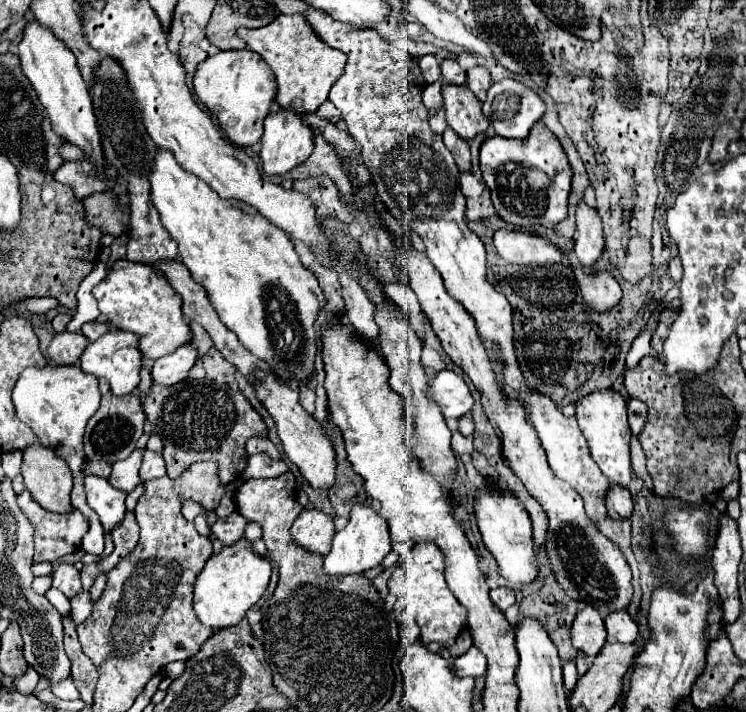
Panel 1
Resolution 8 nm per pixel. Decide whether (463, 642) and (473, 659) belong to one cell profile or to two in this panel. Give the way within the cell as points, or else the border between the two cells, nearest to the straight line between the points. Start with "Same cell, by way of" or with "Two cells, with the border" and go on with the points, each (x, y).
Two cells, with the border (452, 659), (456, 659), (458, 656), (464, 655), (473, 646)

